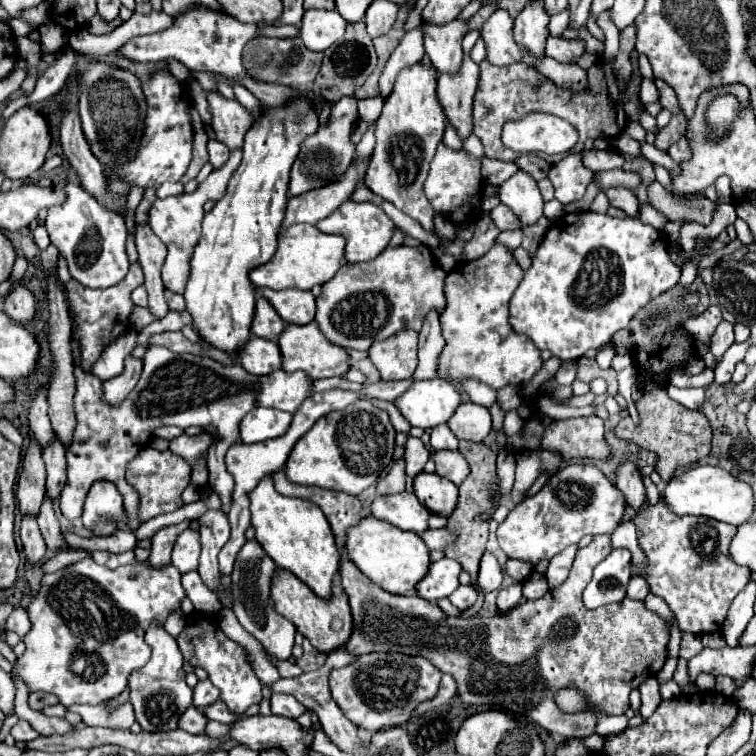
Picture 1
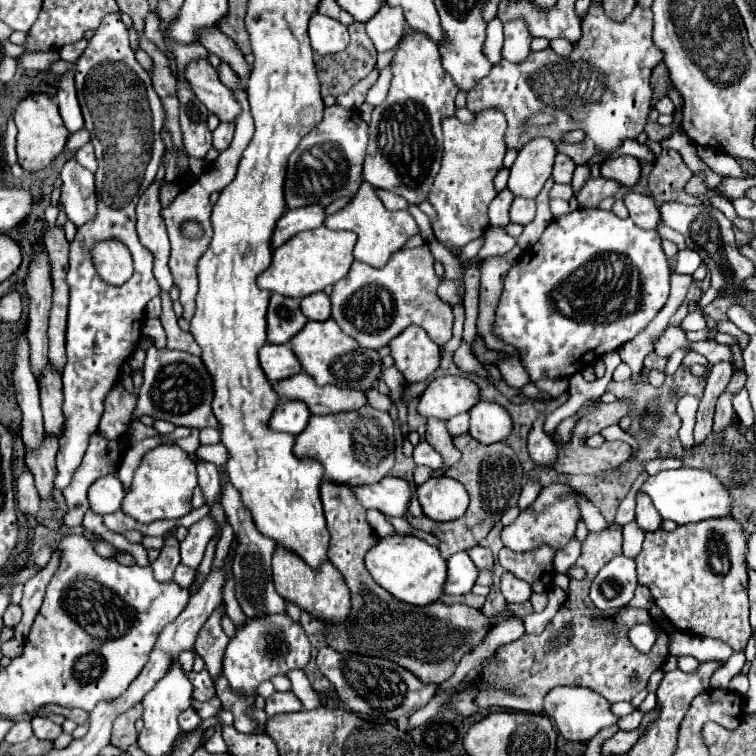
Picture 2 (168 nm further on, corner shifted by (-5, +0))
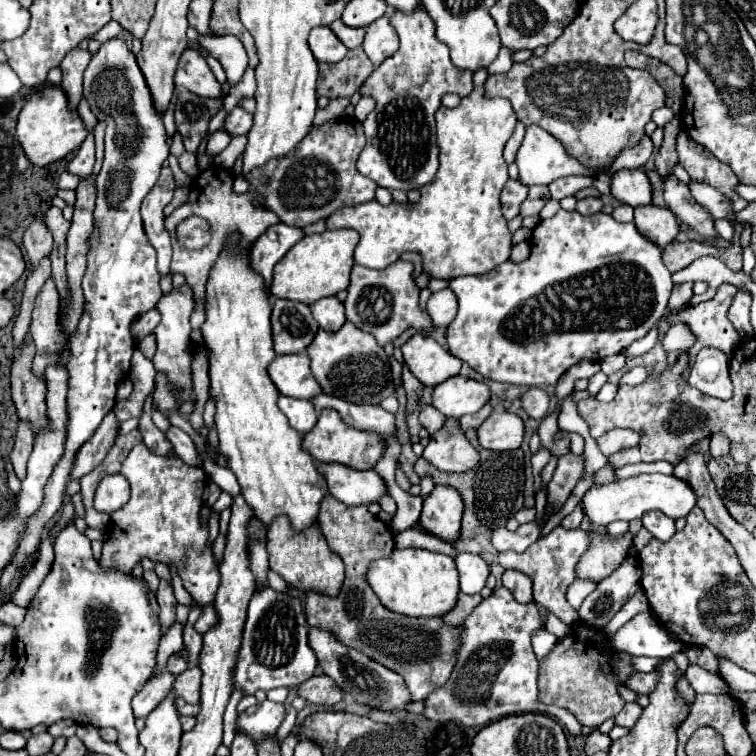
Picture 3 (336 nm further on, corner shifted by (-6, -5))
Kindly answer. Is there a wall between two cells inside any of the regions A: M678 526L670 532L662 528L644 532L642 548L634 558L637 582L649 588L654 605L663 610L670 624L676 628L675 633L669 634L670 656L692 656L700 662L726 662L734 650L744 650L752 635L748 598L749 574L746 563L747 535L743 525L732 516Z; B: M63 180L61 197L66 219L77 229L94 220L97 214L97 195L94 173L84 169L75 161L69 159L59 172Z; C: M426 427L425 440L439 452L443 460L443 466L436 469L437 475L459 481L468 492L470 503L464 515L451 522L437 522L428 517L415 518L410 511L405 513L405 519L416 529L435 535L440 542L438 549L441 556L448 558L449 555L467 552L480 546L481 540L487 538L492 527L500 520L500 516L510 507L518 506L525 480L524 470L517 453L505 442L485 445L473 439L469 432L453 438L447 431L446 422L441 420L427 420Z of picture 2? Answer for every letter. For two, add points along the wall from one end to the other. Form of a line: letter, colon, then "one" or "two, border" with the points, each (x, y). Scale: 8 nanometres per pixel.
A: two, border (676, 630), (679, 629), (684, 632), (723, 640), (733, 650)
B: one
C: two, border (454, 438), (453, 443), (461, 456), (444, 473), (445, 475)

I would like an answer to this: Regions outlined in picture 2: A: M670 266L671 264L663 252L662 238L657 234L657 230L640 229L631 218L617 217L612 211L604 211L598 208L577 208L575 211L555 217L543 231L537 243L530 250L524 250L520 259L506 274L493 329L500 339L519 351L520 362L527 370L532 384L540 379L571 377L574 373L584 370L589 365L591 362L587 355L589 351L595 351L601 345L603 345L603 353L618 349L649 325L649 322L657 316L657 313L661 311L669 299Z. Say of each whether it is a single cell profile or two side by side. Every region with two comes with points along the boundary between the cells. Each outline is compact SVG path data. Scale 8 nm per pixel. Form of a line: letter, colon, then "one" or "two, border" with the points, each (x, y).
A: one

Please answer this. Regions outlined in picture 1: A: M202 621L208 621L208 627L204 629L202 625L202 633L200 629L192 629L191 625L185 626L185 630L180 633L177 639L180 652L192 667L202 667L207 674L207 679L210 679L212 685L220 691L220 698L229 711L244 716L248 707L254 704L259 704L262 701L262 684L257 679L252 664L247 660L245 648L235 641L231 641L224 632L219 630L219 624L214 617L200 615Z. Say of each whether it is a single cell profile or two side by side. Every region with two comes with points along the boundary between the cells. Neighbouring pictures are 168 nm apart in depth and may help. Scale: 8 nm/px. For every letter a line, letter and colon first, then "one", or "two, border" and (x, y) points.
A: one

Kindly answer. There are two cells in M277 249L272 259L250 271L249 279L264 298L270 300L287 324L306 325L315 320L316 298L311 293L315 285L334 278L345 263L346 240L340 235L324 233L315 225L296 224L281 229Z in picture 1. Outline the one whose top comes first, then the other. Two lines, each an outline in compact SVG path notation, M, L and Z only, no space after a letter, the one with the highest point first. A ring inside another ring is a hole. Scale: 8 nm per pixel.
M304 223L281 229L277 242L277 249L272 259L250 271L249 279L256 290L267 288L275 291L311 291L315 285L324 285L334 278L334 274L345 263L346 240L344 237L324 233L315 225Z
M261 288L259 293L270 300L287 324L306 325L315 320L316 298L311 291Z

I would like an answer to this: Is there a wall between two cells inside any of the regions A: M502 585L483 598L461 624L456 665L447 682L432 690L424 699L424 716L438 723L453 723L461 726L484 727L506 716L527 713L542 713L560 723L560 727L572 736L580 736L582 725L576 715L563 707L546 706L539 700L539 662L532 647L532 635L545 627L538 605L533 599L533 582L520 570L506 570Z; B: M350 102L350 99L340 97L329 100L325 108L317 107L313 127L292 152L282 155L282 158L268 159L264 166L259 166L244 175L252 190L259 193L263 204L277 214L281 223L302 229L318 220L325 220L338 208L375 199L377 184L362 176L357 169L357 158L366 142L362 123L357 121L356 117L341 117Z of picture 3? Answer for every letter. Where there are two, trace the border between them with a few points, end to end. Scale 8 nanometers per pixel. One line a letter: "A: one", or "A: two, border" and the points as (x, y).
A: two, border (502, 586), (508, 589), (518, 601), (527, 602), (533, 599)
B: two, border (341, 117), (325, 121), (313, 127)

